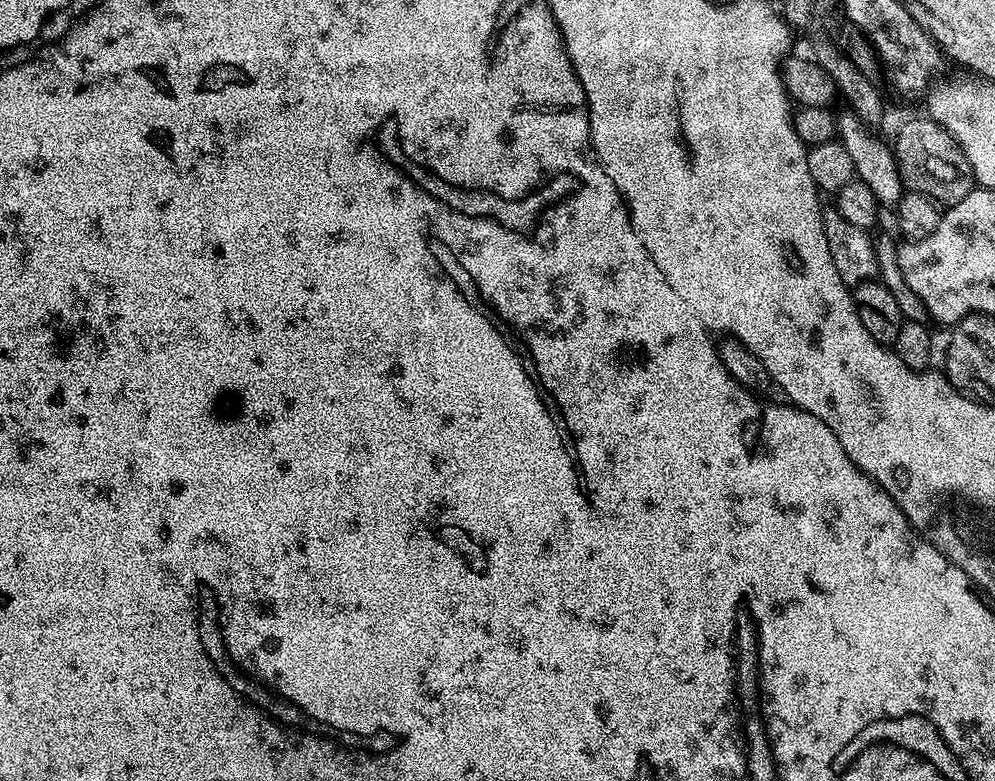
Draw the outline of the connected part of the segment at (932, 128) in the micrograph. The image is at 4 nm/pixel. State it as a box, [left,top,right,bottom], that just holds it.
[894,116,976,207]

